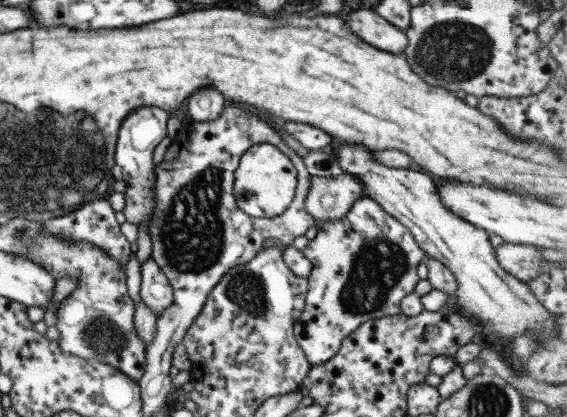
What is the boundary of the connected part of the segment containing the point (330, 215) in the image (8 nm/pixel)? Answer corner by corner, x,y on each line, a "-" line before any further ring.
343,172
337,177
311,176
305,205
307,213
316,220
337,221
343,219
362,196
362,184
355,175

